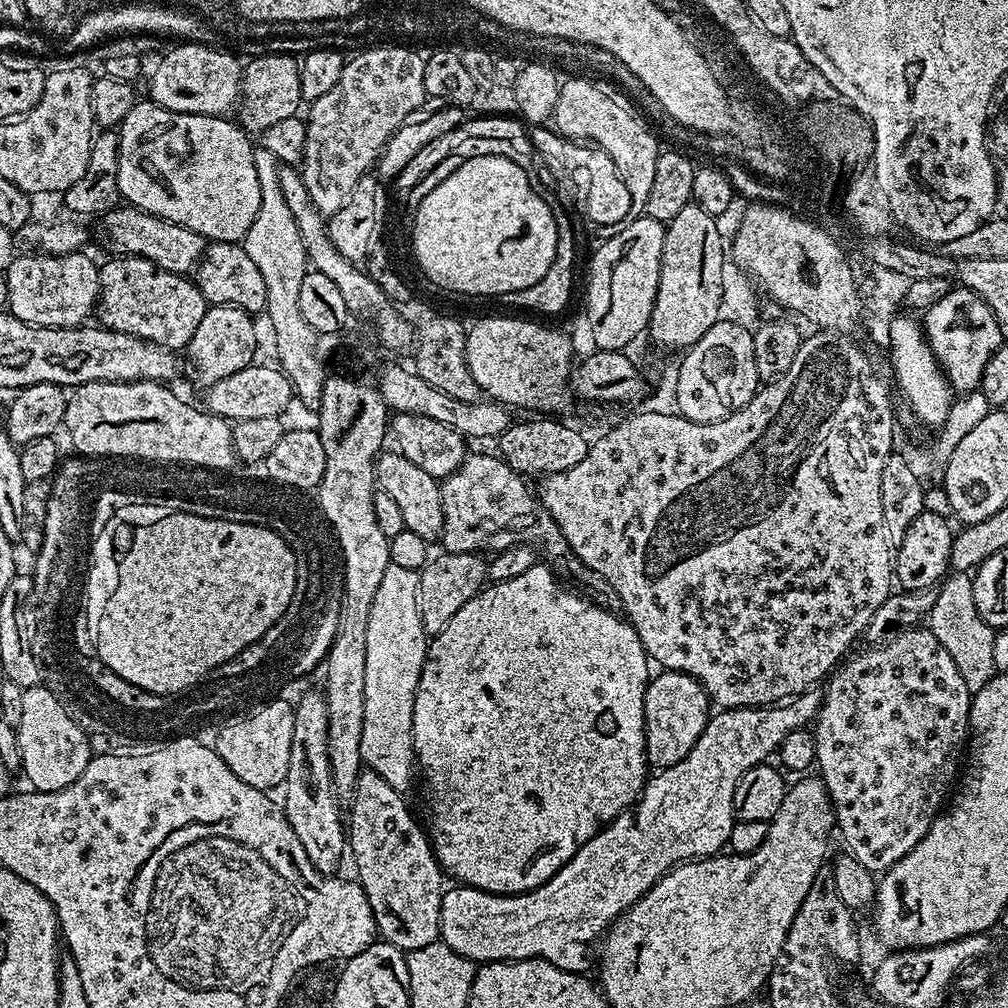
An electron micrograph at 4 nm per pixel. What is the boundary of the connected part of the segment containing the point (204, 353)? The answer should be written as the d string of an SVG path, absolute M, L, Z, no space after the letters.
M235 304L209 307L186 349L186 355L192 359L192 368L201 380L201 385L207 386L222 378L230 378L230 374L238 374L238 370L257 359L256 328L252 325L252 320L253 313L237 308Z

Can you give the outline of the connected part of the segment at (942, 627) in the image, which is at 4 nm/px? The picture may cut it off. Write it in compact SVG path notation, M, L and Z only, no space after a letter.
M969 573L949 575L939 585L938 591L940 593L935 593L932 606L926 613L926 627L932 631L934 638L938 638L938 642L942 642L942 646L946 646L946 654L954 658L954 666L958 666L958 674L962 674L962 682L966 682L968 691L982 690L982 686L986 686L986 682L990 682L990 678L997 673L994 666L996 629L982 622L982 614L978 614L974 606L974 590Z

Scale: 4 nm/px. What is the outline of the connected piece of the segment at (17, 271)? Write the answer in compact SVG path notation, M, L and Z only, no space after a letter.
M83 251L66 253L64 256L50 256L45 254L32 254L34 256L17 255L12 264L6 269L8 276L8 304L7 311L17 316L22 322L34 326L47 328L74 328L85 323L88 315L93 315L99 298L99 274L97 261L83 256Z

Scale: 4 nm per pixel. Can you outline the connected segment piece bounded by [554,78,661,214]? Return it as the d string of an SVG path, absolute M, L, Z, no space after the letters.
M565 79L558 94L554 128L568 140L591 142L610 154L622 182L626 182L626 190L630 190L632 212L640 214L646 206L646 194L650 194L650 185L654 182L654 162L658 162L661 149L656 148L653 129L646 123L645 117L631 103L616 100L615 95L615 91L595 80Z

